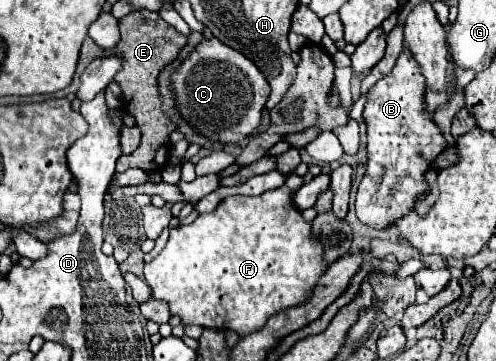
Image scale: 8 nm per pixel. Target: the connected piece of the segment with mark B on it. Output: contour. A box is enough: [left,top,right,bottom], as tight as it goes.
[356,49,446,229]

